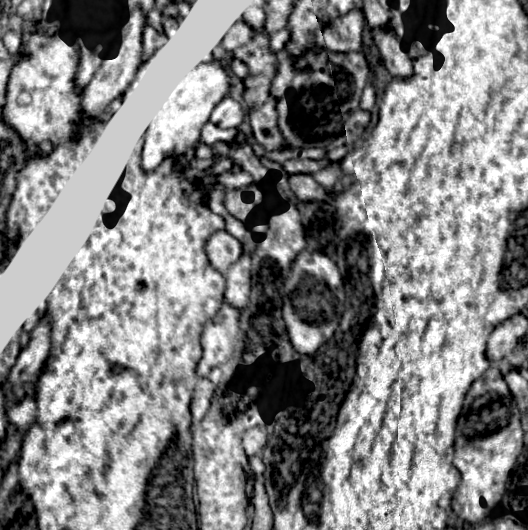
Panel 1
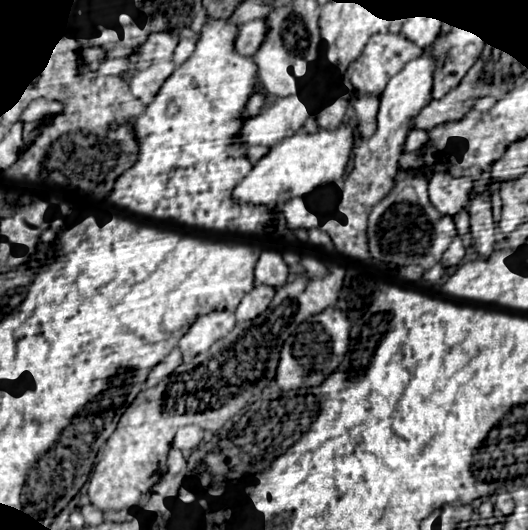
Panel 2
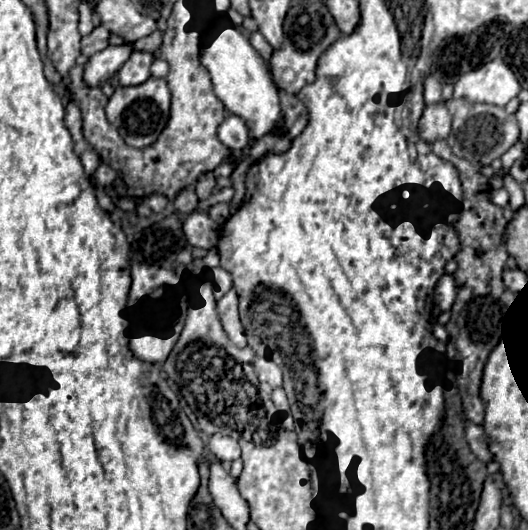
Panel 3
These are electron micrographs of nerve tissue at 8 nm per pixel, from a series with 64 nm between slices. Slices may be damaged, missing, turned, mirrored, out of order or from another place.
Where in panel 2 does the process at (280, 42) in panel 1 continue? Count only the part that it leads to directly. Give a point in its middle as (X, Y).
(417, 139)

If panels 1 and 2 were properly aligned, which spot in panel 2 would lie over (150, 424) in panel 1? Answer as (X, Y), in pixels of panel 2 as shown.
(104, 373)

